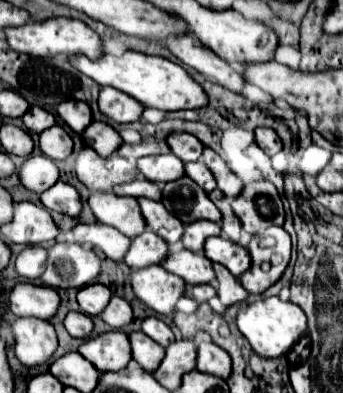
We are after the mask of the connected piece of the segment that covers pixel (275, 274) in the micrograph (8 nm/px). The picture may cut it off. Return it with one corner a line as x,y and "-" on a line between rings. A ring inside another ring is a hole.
268,228
268,234
282,238
278,242
278,246
260,248
260,246
256,246
256,240
248,246
250,256
252,256
252,268
248,272
244,272
244,276
240,276
240,282
250,294
262,294
274,282
278,282
290,262
290,250
286,248
288,240
290,240
290,236
286,236
288,232
284,228

